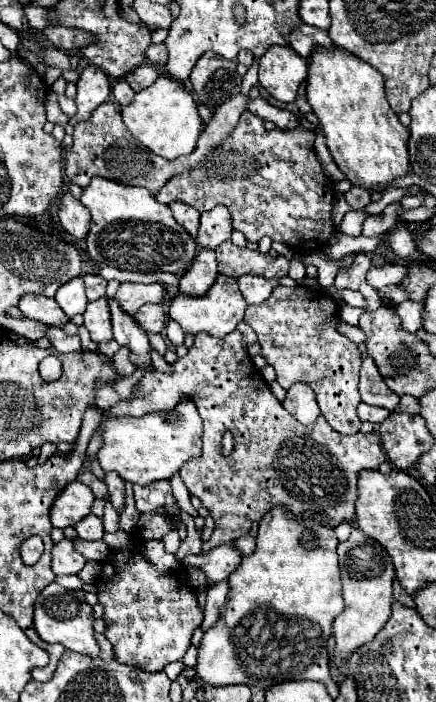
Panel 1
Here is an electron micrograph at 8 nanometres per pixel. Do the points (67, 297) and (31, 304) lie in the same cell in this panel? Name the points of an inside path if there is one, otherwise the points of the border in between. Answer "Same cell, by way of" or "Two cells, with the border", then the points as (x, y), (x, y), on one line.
Two cells, with the border (55, 298), (55, 300), (58, 302), (58, 305), (62, 308), (62, 311), (64, 311), (64, 313), (70, 318)

